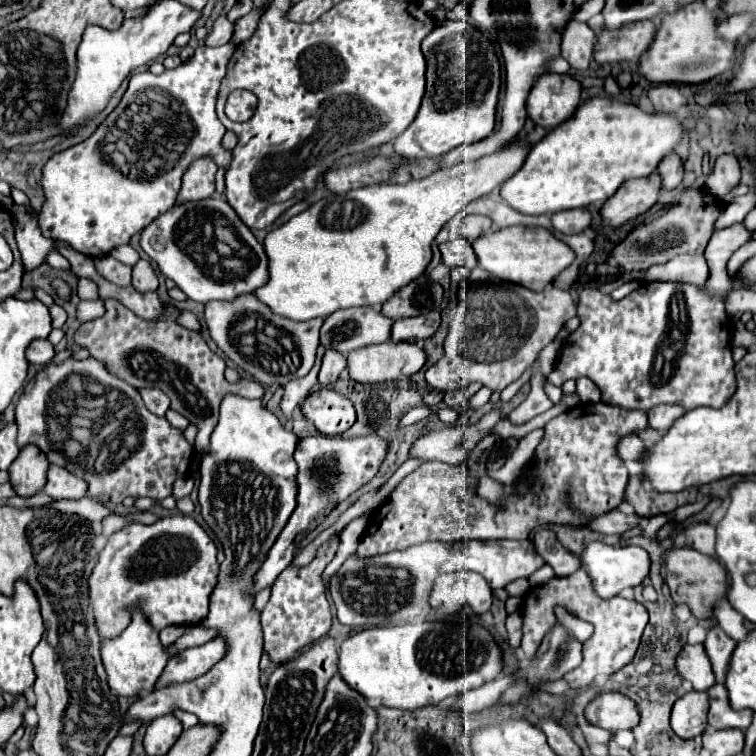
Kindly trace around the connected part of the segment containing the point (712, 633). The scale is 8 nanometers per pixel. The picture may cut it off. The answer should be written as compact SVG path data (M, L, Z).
M712 626L708 630L706 640L704 640L704 648L706 648L706 654L712 662L716 680L720 680L720 684L722 684L724 672L728 668L728 660L732 656L732 650L736 648L736 640L732 640L720 626Z

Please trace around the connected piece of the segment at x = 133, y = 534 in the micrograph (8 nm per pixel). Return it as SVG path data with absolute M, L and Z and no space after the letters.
M178 514L162 518L150 526L130 522L108 538L88 580L100 636L118 636L118 632L130 622L126 606L136 602L142 604L144 614L158 632L170 624L198 624L208 614L208 600L216 586L216 572L216 546L194 518Z

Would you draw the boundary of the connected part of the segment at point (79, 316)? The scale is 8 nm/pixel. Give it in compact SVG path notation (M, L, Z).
M92 300L92 302L82 302L76 306L76 320L78 322L88 322L104 314L104 302L102 300Z

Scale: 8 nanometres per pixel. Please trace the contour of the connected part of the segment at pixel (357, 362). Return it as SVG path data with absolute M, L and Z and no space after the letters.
M388 340L382 344L352 350L348 354L348 374L354 382L360 382L360 384L380 384L380 382L400 380L400 378L412 376L424 366L424 362L426 362L426 352L420 346L416 346L414 342L394 344L392 340Z

